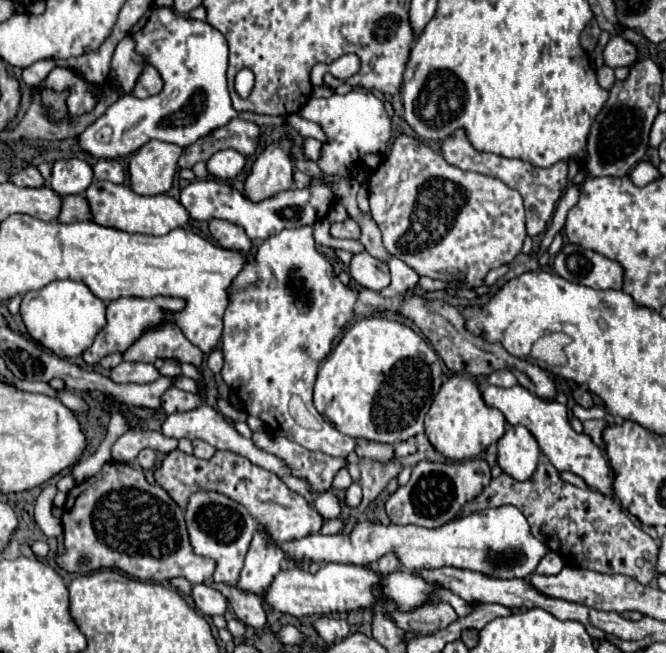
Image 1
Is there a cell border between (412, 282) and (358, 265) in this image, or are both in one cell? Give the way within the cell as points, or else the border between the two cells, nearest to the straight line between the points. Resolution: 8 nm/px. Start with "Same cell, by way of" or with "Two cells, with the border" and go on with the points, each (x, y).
Two cells, with the border (380, 293), (382, 290), (384, 290), (384, 288), (387, 288), (391, 284), (391, 272), (388, 260)

